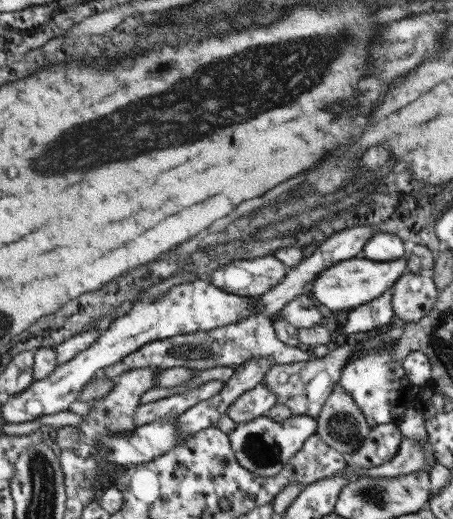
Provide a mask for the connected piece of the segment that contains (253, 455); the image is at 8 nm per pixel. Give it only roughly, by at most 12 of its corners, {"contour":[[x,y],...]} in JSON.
{"contour":[[263,415],[236,423],[229,449],[243,469],[278,473],[316,419]]}

